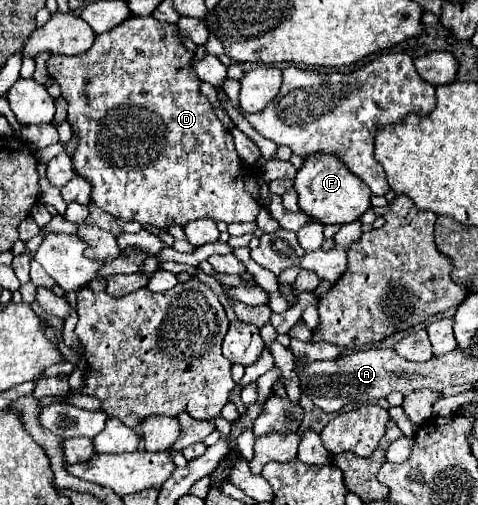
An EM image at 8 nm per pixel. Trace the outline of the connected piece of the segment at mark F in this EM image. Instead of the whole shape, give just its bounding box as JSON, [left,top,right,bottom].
[294,154,372,224]

